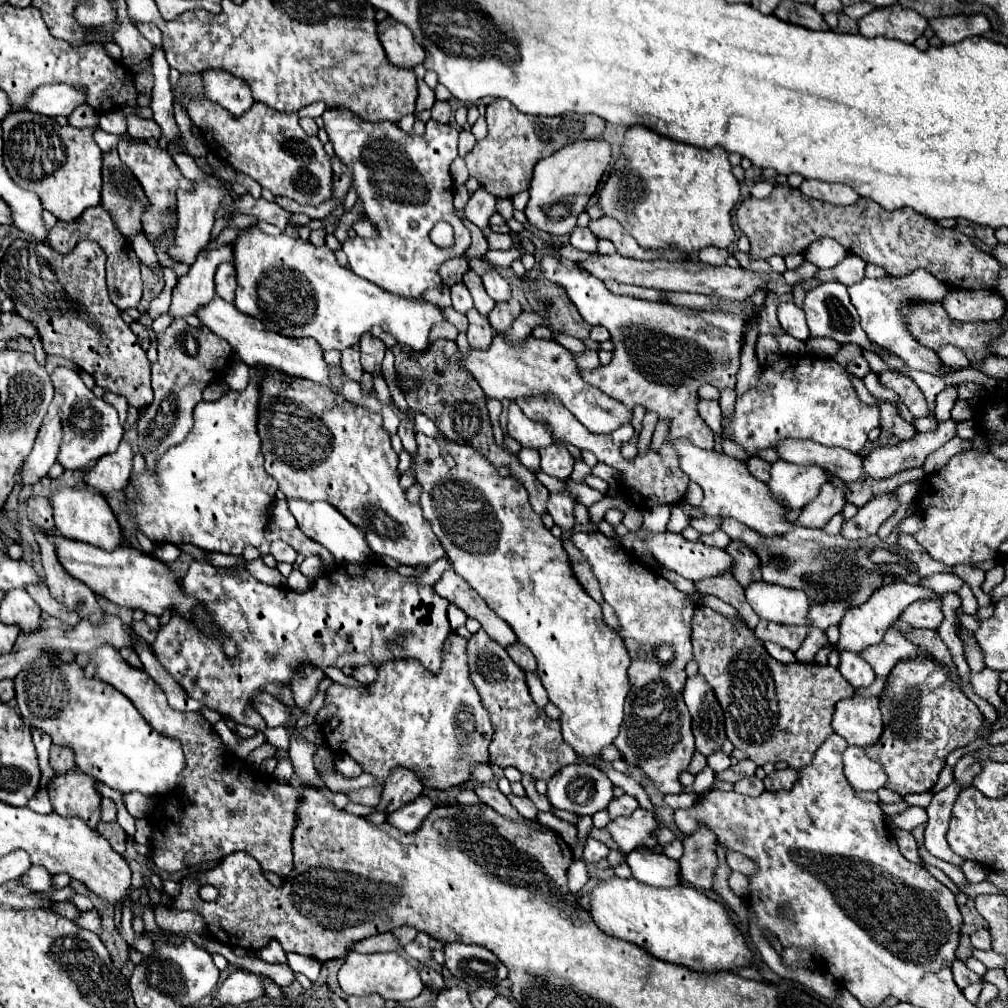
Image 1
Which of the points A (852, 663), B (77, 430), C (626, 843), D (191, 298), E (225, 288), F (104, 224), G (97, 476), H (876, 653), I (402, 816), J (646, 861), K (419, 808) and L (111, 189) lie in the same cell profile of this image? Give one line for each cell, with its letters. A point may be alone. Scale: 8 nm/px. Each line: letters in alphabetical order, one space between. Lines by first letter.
A
B
C
D
E
F
G
H
I K
J
L

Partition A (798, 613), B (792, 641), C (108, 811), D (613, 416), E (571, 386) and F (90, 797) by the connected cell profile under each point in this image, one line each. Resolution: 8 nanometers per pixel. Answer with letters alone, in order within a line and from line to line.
A
B
C
D E
F

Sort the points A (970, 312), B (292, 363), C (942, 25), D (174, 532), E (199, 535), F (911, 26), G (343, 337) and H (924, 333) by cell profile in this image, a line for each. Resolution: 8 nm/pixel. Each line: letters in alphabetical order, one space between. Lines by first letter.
A
B
C
D E
F
G
H

